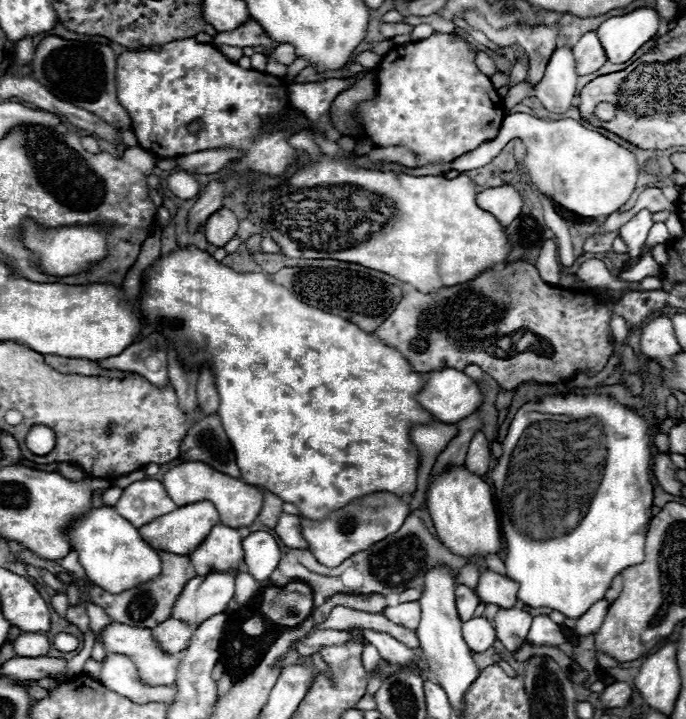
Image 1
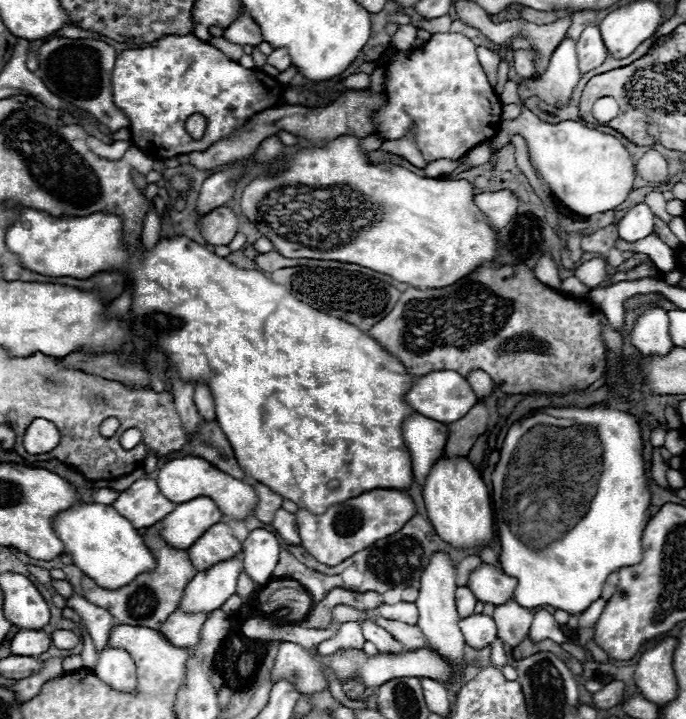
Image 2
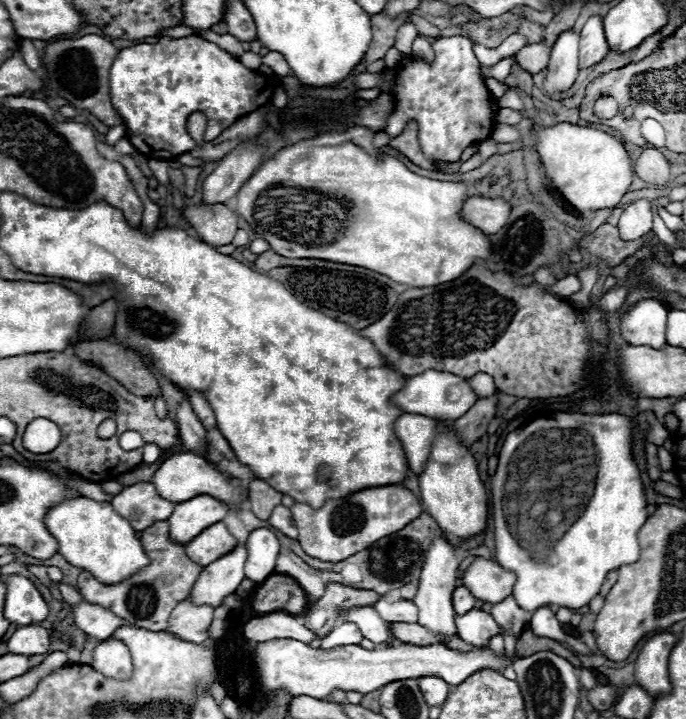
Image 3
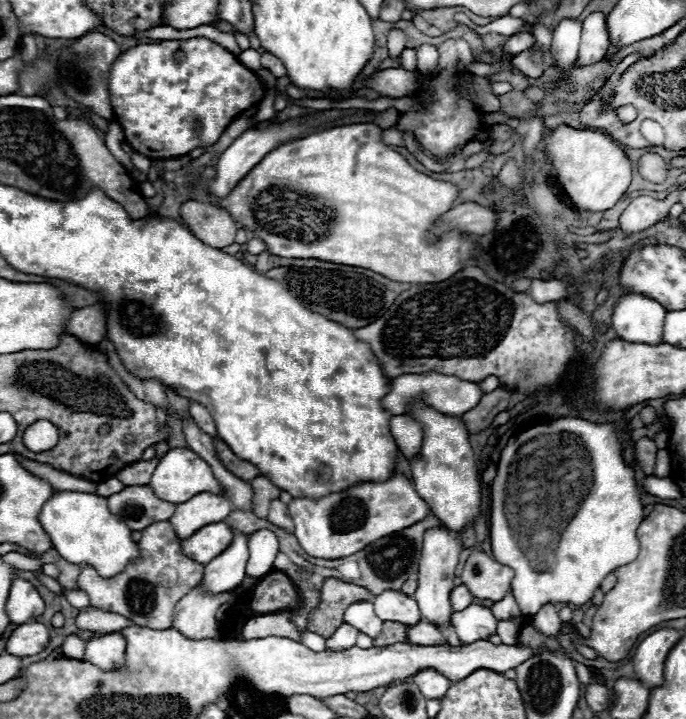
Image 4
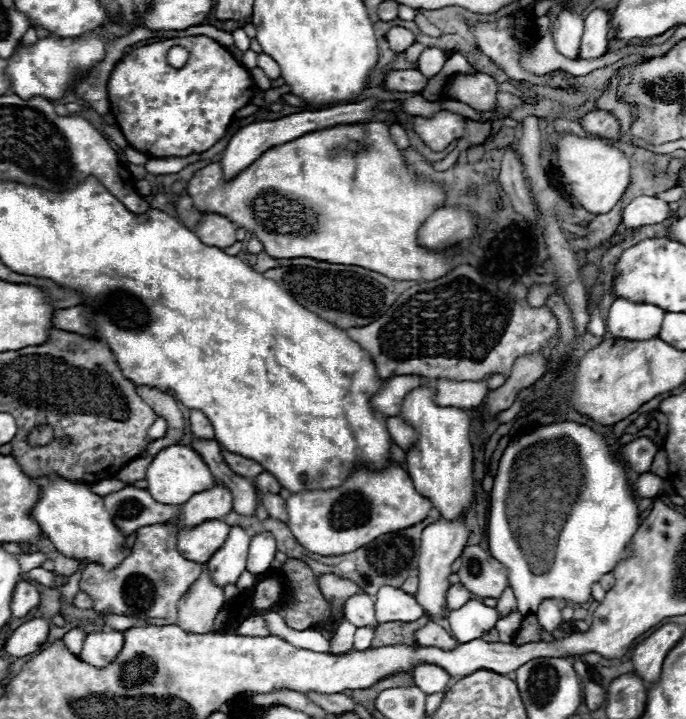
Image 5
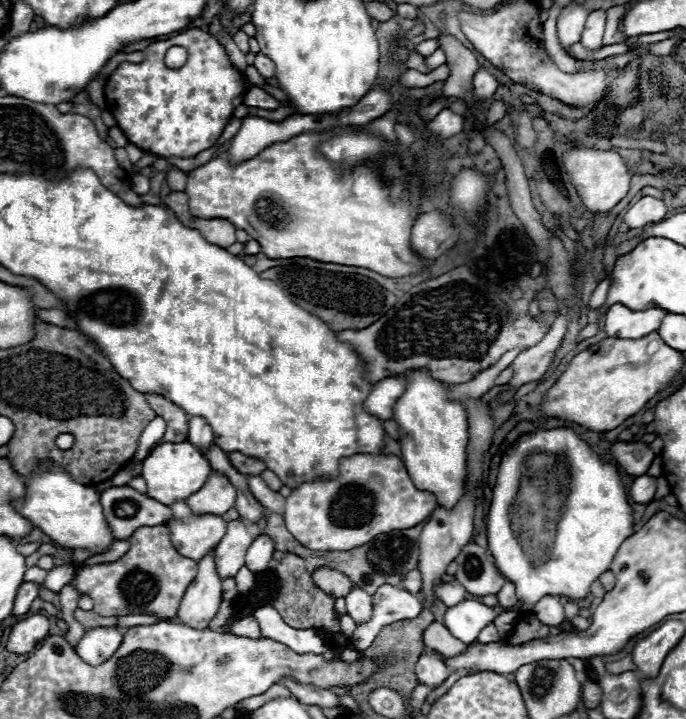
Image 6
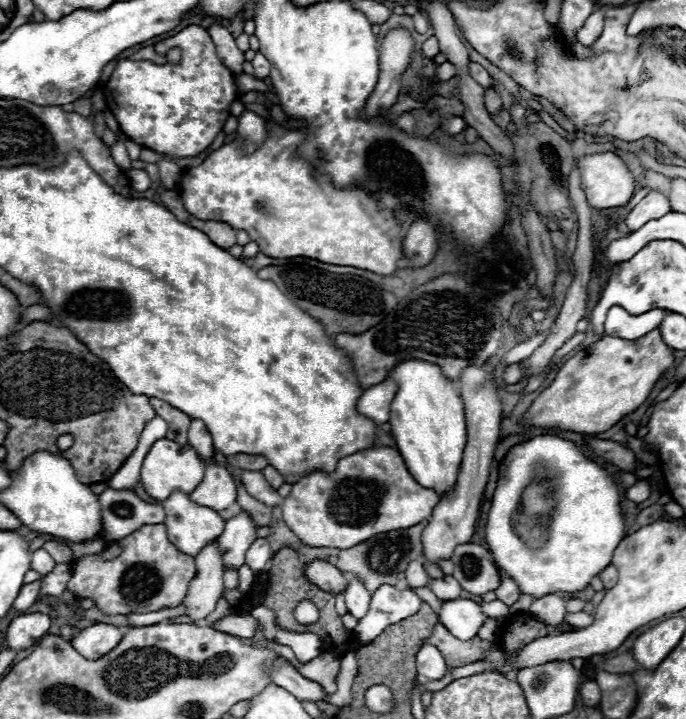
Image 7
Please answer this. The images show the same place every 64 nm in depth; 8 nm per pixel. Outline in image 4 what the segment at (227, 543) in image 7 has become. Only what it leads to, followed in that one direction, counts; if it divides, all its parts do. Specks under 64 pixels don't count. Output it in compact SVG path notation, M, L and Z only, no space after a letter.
M234 534L230 546L204 566L202 586L210 592L228 592L244 580L248 560L248 536Z

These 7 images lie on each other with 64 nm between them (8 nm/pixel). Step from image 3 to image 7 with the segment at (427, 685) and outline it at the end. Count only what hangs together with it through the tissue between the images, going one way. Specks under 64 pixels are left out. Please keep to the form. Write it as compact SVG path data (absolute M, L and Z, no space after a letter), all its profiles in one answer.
M424 642L420 652L416 654L416 670L418 670L418 676L424 680L440 680L448 672L448 666L440 650L434 644Z

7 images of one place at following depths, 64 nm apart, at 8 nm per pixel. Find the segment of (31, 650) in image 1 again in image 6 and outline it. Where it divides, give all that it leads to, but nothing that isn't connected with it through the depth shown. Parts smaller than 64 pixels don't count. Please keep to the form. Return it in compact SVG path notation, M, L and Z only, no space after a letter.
M34 614L34 616L28 616L28 618L16 622L12 626L6 650L14 652L14 654L26 654L26 652L34 650L34 646L48 636L48 626L50 626L50 622L42 614Z

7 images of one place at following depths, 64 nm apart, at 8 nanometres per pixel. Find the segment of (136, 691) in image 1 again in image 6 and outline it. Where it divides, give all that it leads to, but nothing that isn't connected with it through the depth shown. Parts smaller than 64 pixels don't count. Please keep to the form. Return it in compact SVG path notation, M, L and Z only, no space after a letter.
M98 626L92 630L86 630L80 642L76 644L76 652L84 662L98 664L110 658L118 646L122 644L124 634L118 628L108 628L108 626Z

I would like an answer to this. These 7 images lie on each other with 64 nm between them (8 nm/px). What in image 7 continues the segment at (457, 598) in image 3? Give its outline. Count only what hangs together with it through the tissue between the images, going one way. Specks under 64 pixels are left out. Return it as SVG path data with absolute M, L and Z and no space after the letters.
M444 576L444 578L432 578L430 580L430 590L440 598L440 600L454 600L460 596L462 588L458 586L458 582L452 576Z

